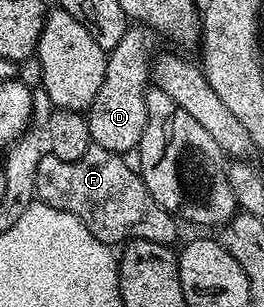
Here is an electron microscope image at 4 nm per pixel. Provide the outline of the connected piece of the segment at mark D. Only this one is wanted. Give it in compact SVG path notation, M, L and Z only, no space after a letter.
M141 24L131 25L124 32L120 44L108 51L104 84L100 84L100 92L96 92L96 100L90 106L87 117L88 128L91 130L91 143L100 148L108 148L108 152L124 154L128 149L137 147L144 136L144 128L148 120L146 92L152 82L152 57L155 35Z

